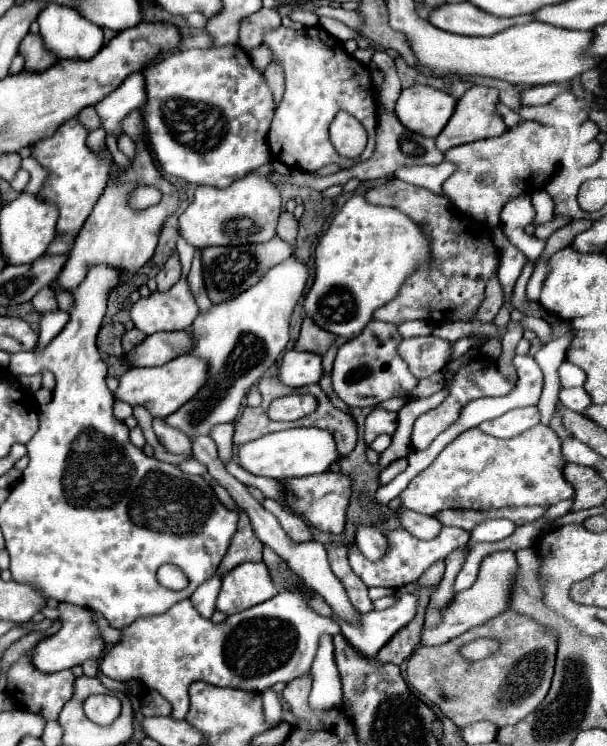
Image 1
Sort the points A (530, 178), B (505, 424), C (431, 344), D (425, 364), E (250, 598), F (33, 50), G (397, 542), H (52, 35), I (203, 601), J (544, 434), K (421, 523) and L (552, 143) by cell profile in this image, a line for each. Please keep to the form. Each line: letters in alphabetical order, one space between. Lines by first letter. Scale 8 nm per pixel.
A L
B
C D
E
F
G
H
I
J
K

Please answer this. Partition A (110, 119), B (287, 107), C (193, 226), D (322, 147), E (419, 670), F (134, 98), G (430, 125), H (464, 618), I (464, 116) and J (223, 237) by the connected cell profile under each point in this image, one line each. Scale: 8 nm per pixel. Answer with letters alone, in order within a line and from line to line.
A F
B D
C J
E
G
H
I

